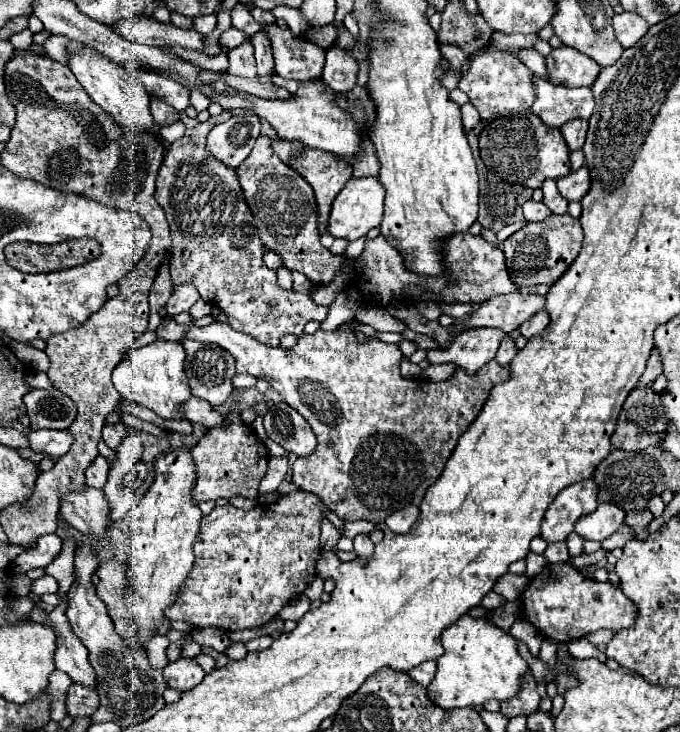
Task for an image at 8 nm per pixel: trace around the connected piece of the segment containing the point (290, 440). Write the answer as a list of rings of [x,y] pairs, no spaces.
[[[285,402],[271,406],[263,418],[263,424],[267,436],[295,456],[309,456],[309,452],[315,452],[317,448],[317,436],[309,428],[307,420],[303,420],[303,416]]]

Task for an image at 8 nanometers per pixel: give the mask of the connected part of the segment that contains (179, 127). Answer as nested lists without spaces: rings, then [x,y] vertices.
[[[175,122],[175,124],[171,124],[171,126],[165,126],[165,128],[161,128],[161,138],[165,140],[165,142],[175,142],[175,140],[179,140],[181,136],[183,136],[183,132],[185,132],[185,126],[183,126],[183,122]]]

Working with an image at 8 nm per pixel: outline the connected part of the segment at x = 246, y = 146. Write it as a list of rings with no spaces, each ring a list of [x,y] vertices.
[[[235,114],[227,122],[217,124],[207,136],[207,152],[231,166],[237,168],[253,150],[261,124],[255,114]]]

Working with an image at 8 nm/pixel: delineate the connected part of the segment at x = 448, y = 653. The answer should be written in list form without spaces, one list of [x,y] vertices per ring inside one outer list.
[[[463,616],[441,634],[445,654],[437,658],[437,672],[427,686],[427,696],[441,708],[483,706],[495,698],[499,702],[519,692],[519,678],[527,670],[527,662],[519,656],[515,638],[485,618]]]

